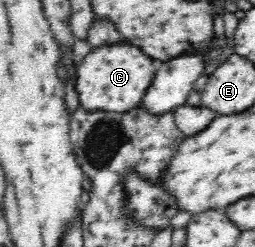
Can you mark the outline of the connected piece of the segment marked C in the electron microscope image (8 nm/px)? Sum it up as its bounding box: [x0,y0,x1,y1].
[75,44,156,114]

